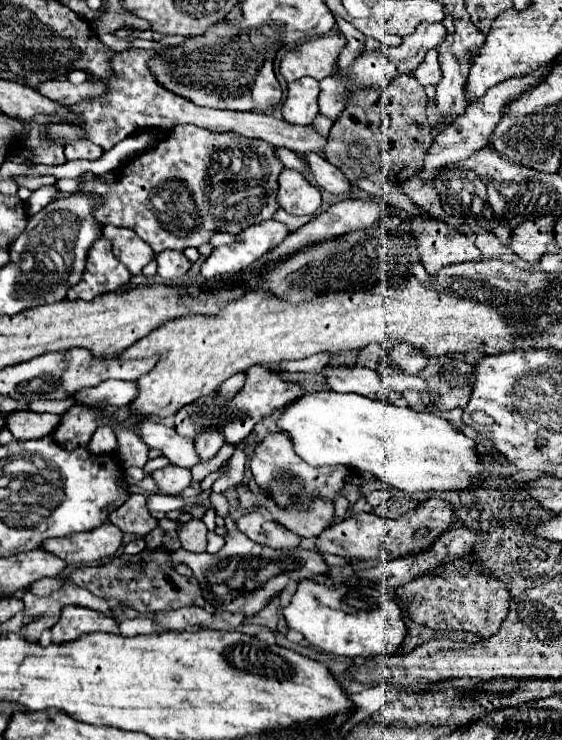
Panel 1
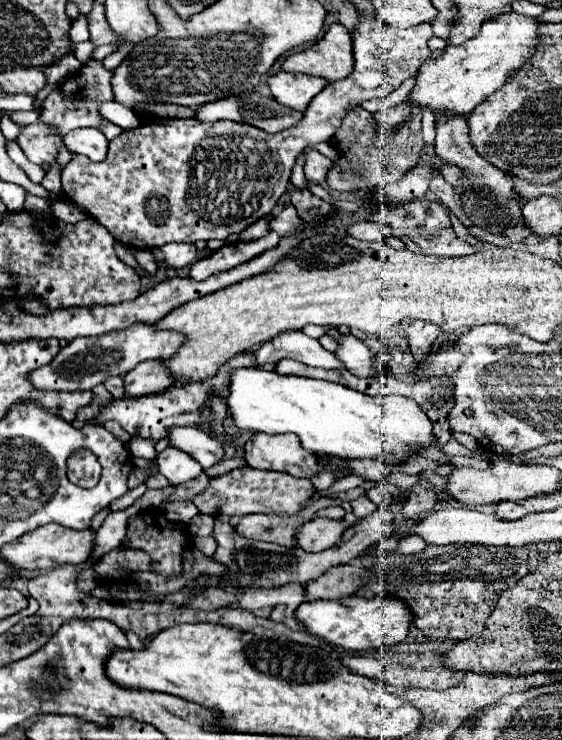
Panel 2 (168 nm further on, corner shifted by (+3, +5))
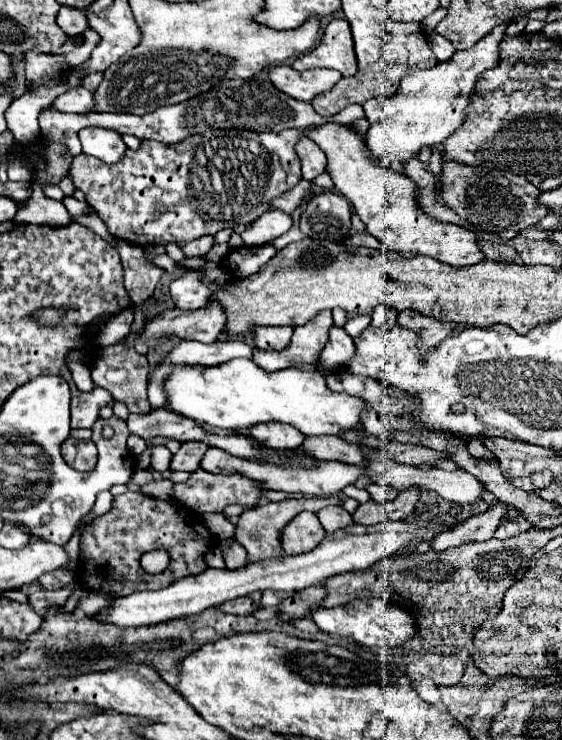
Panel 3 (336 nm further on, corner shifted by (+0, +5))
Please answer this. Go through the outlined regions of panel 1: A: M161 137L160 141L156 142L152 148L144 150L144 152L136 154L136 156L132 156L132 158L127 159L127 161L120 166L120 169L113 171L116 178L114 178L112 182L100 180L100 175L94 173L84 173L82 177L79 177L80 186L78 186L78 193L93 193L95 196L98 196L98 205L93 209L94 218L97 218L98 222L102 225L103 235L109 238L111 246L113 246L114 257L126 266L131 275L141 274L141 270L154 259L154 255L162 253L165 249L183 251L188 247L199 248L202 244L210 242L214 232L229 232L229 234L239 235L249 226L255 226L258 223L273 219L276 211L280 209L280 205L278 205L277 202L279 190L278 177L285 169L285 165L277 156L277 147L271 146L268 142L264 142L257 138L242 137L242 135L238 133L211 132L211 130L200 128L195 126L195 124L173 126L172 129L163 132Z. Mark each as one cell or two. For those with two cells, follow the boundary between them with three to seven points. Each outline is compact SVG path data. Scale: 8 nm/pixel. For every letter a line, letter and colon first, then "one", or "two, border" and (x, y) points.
A: two, border (102, 226), (110, 224), (128, 227), (155, 253)

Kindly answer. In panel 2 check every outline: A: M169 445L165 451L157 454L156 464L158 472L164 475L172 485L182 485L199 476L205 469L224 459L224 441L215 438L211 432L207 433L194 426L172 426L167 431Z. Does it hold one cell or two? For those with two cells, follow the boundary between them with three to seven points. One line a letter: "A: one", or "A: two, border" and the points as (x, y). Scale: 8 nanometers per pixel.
A: two, border (169, 446), (174, 446), (190, 455), (204, 469)

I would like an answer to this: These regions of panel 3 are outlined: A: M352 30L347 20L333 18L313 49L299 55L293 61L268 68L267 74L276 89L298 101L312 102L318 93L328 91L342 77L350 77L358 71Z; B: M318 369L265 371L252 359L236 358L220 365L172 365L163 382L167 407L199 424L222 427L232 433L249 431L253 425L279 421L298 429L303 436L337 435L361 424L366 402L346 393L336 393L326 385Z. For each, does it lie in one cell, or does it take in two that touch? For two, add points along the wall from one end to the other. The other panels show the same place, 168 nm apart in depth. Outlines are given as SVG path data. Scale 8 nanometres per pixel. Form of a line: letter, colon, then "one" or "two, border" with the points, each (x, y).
A: two, border (290, 62), (297, 70), (325, 66), (333, 68), (342, 76)
B: one

